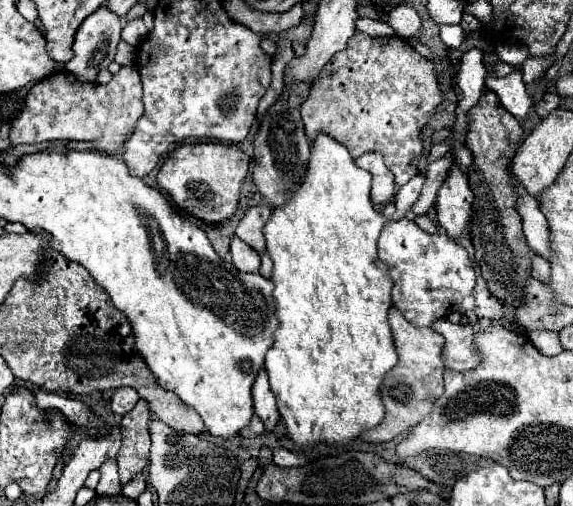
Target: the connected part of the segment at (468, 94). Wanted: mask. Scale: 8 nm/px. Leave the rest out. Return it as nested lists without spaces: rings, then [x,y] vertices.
[[[473,48],[469,52],[463,54],[461,58],[461,66],[457,72],[457,86],[461,88],[461,102],[457,106],[457,122],[451,128],[453,130],[453,140],[461,140],[465,136],[467,130],[467,110],[479,100],[483,88],[485,88],[485,80],[487,76],[507,76],[509,74],[509,64],[505,62],[497,62],[495,66],[487,66],[483,62],[483,54],[481,50]]]

